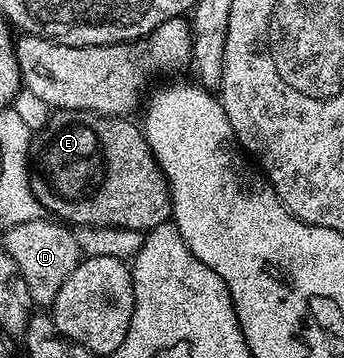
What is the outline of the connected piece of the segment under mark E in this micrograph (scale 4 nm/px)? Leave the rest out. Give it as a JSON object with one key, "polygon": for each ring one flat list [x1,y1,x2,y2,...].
{"polygon":[[58,110,42,129,33,133,30,142,30,185,43,213,67,225,91,224,94,228,127,228,145,234,167,223,170,214,170,188,164,174,133,119,124,116,101,116,84,110]]}

